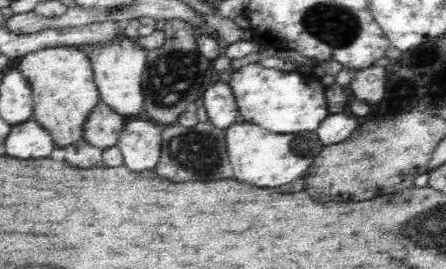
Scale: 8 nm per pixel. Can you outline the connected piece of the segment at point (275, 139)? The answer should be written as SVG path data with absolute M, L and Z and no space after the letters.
M245 121L227 127L225 136L226 152L231 158L235 178L259 188L277 188L301 178L324 146L315 132L278 135Z

